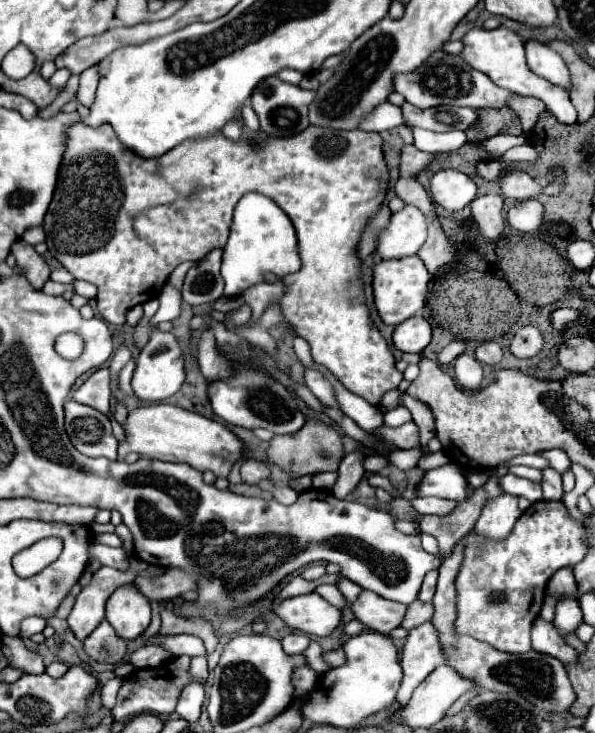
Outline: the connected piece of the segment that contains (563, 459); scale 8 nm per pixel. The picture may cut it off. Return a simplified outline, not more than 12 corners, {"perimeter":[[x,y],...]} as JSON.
{"perimeter":[[561,449],[541,451],[549,467],[565,473],[571,467],[569,457]]}

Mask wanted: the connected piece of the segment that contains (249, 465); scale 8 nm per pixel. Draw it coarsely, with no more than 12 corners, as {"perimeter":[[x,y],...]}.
{"perimeter":[[243,459],[243,483],[257,485],[269,479],[271,471],[267,461]]}

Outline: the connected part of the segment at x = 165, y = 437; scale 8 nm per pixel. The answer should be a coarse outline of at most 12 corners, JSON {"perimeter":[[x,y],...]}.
{"perimeter":[[169,403],[137,407],[118,460],[187,463],[227,477],[243,443]]}

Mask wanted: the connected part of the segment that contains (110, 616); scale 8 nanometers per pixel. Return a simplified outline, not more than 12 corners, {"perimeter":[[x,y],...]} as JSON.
{"perimeter":[[135,583],[107,599],[107,621],[125,641],[151,621],[151,601]]}

